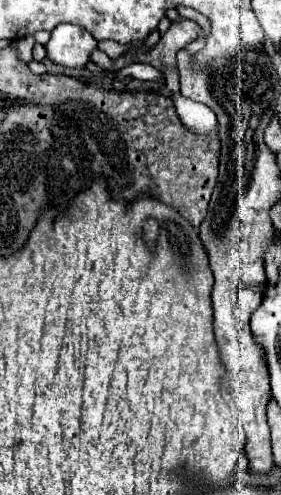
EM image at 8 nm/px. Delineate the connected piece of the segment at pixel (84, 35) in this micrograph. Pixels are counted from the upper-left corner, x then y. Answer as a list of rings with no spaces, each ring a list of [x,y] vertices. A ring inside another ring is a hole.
[[[60,24],[52,30],[52,38],[46,44],[48,58],[60,66],[84,68],[96,50],[96,40],[88,30],[76,24]]]

